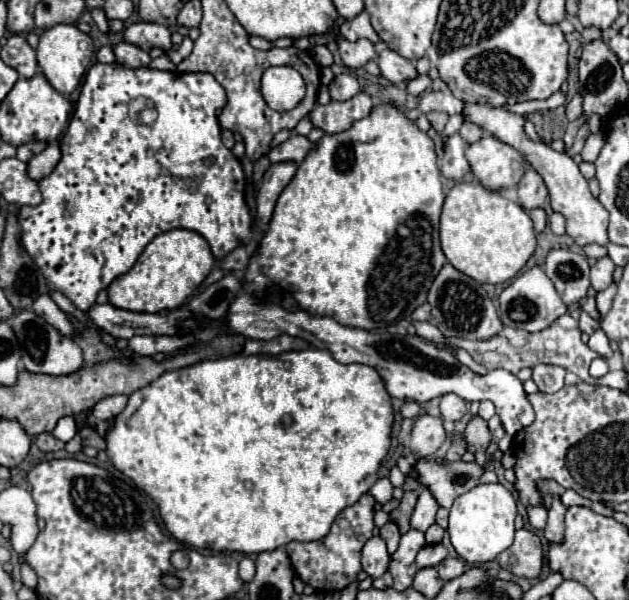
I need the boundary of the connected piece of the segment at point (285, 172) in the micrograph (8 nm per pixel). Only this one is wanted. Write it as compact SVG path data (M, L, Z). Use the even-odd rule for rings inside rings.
M283 162L283 164L271 164L263 176L263 184L257 194L257 216L263 224L271 220L275 202L283 188L291 182L293 174L297 170L295 162Z

